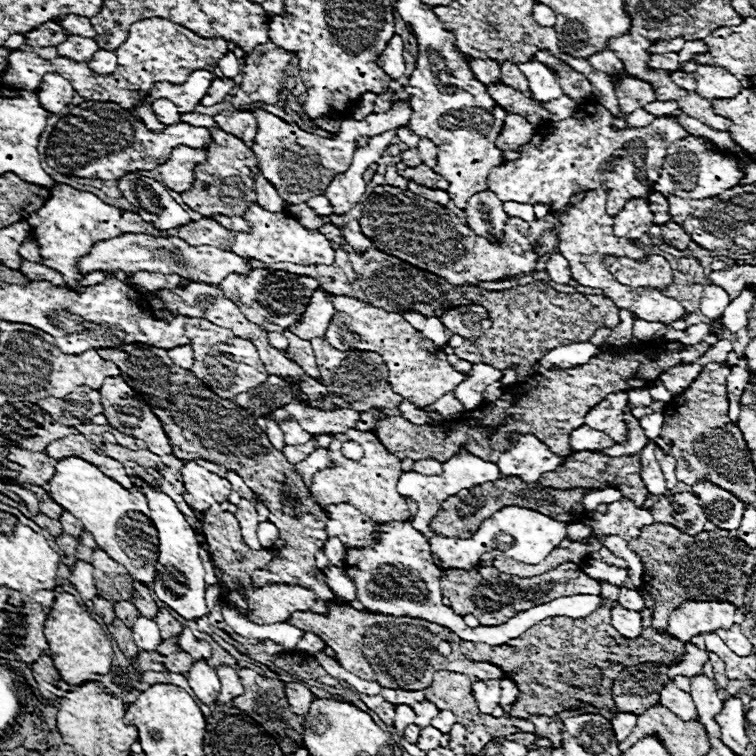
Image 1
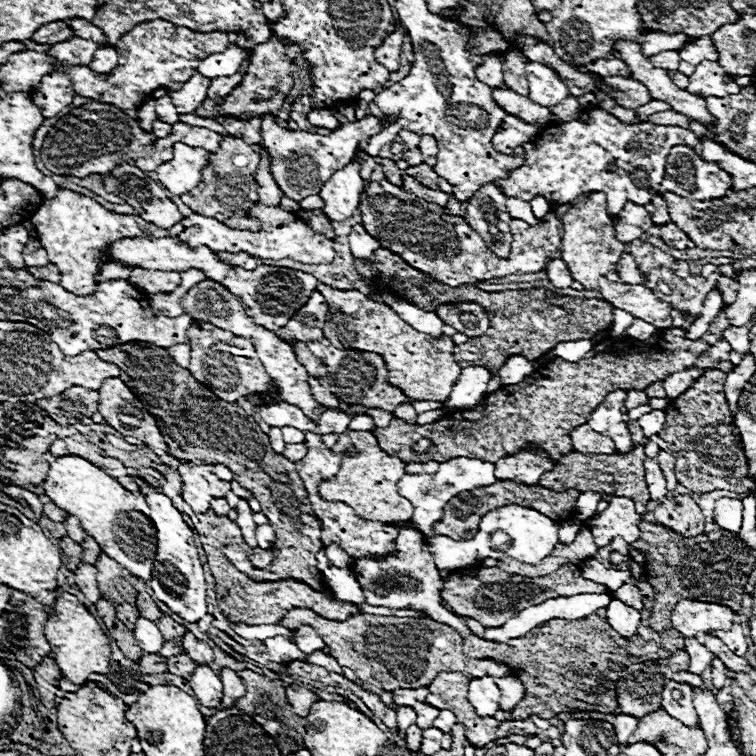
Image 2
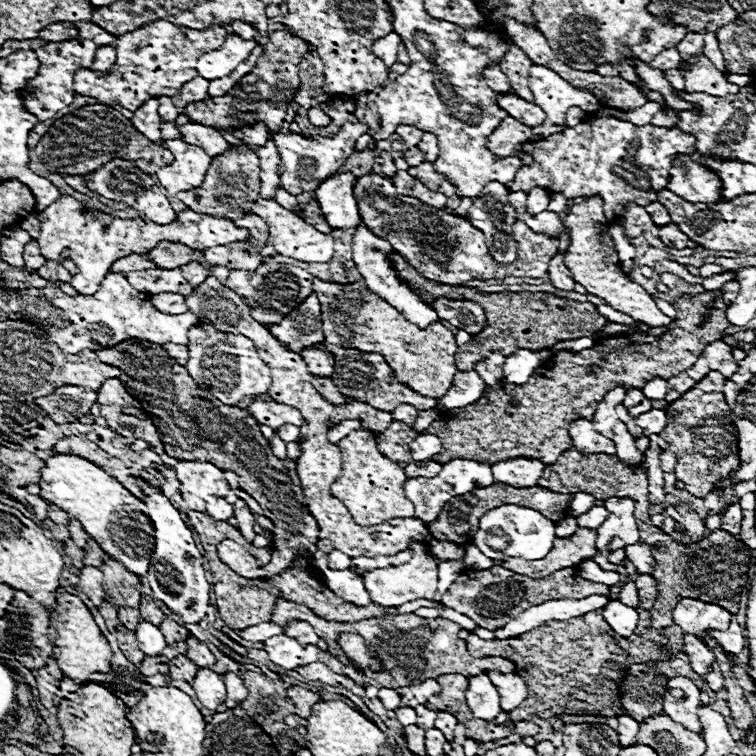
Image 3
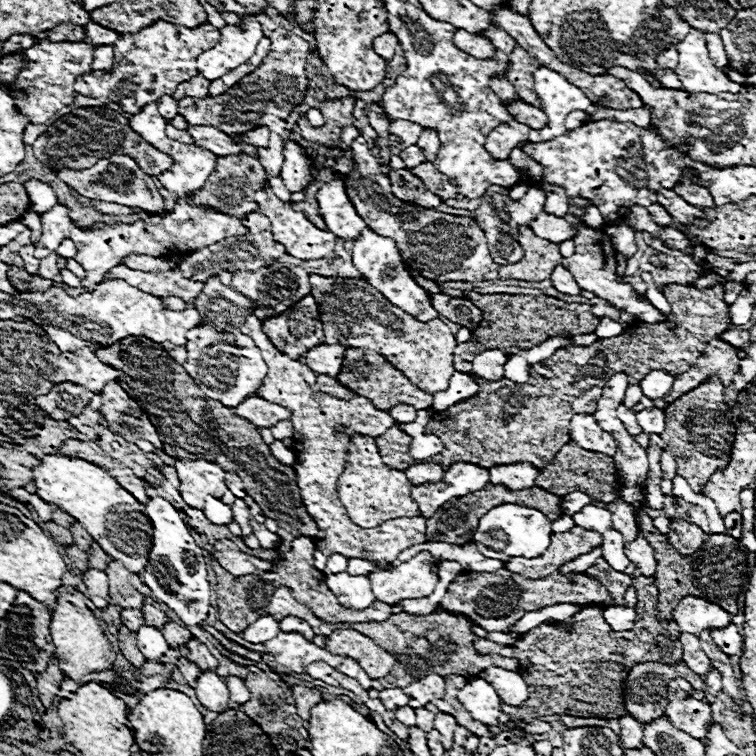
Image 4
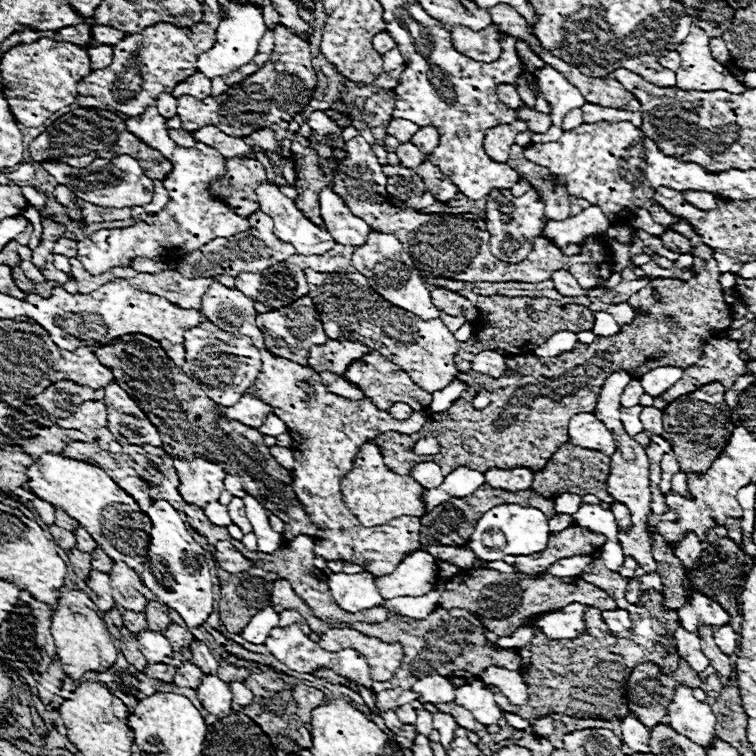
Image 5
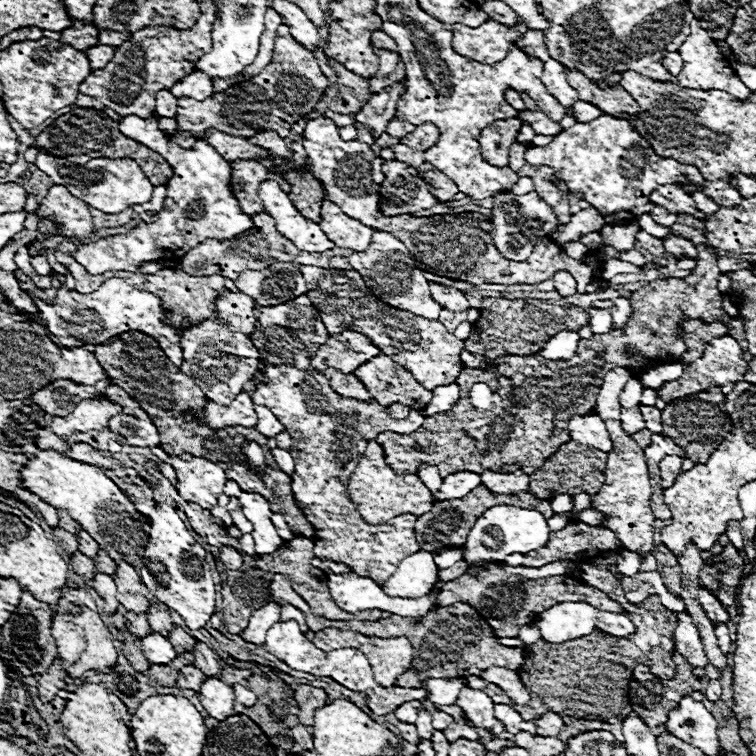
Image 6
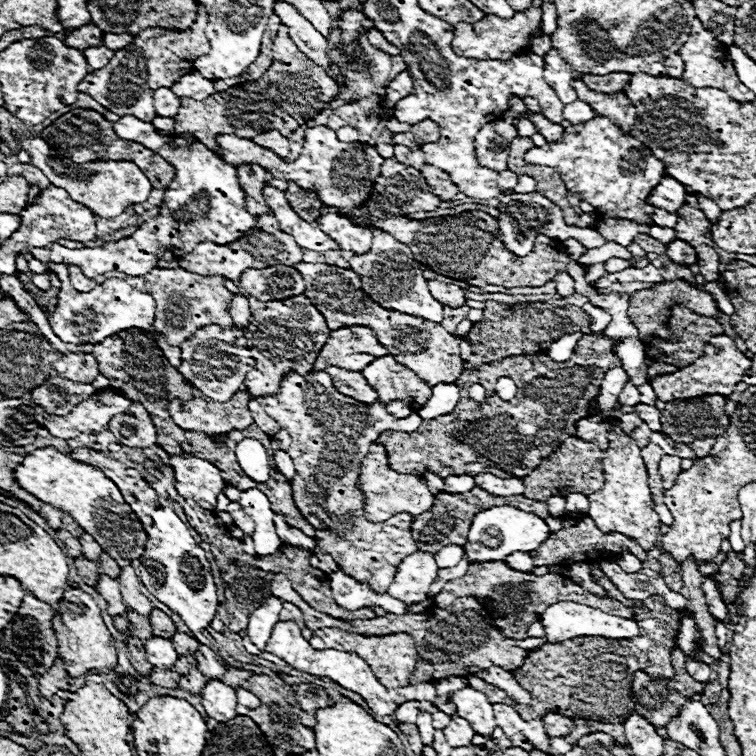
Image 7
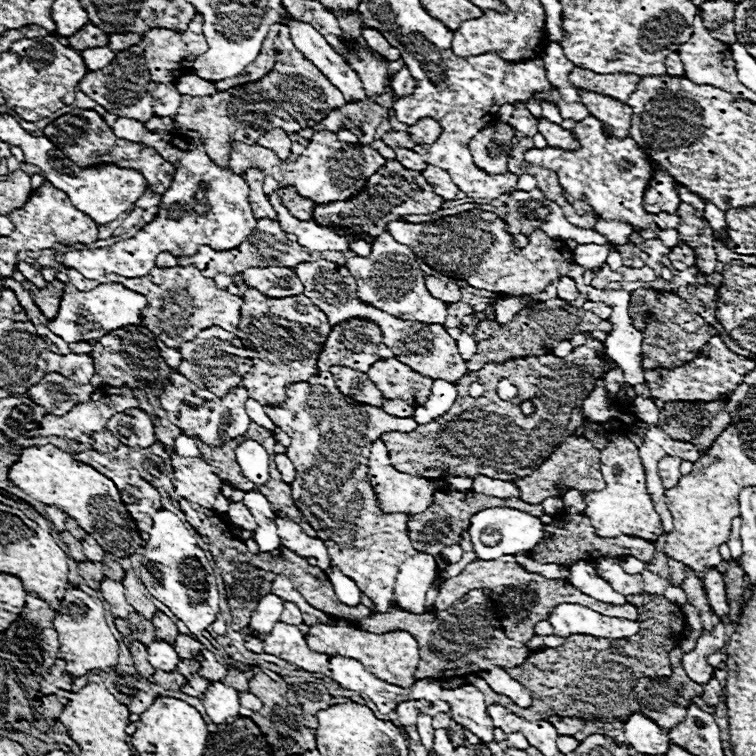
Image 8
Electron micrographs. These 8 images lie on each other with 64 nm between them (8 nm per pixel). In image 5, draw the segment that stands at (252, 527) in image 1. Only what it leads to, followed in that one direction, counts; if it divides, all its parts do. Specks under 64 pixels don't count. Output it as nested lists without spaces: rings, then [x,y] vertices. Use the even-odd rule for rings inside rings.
[[[232,498],[232,502],[228,504],[228,510],[230,510],[230,516],[232,516],[232,522],[244,532],[244,534],[250,534],[252,532],[252,524],[248,522],[246,518],[246,510],[244,510],[244,502],[240,498]]]

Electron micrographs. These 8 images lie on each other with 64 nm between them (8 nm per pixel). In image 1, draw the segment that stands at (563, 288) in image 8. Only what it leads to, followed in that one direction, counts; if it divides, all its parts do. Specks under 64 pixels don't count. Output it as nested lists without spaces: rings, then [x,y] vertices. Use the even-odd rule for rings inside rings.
[[[552,252],[548,262],[546,262],[546,272],[550,274],[550,278],[558,284],[568,284],[570,280],[570,266],[568,260],[560,254],[560,252]]]

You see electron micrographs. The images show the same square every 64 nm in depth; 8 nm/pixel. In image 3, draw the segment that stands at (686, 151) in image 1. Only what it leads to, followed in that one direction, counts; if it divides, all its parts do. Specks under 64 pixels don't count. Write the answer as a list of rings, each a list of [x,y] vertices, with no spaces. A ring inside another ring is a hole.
[[[676,154],[672,160],[666,188],[680,194],[680,198],[688,202],[718,202],[722,196],[720,176],[714,170],[694,162],[688,154]]]

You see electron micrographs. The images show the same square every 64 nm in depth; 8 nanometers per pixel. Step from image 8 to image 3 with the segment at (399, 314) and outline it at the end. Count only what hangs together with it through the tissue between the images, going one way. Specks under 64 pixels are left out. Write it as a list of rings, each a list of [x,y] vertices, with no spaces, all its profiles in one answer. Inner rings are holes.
[[[360,224],[360,226],[356,228],[356,232],[354,232],[354,236],[352,236],[352,256],[354,256],[356,268],[360,270],[360,274],[362,274],[364,280],[366,280],[366,286],[368,286],[372,292],[376,292],[380,298],[384,298],[390,306],[394,306],[396,310],[400,310],[400,314],[404,314],[404,318],[406,318],[408,322],[412,322],[412,324],[416,324],[416,326],[420,326],[420,328],[426,328],[428,324],[438,322],[440,318],[436,316],[436,312],[434,312],[428,304],[424,304],[418,294],[414,294],[406,284],[402,284],[402,282],[396,278],[394,270],[392,270],[390,264],[388,264],[388,252],[392,252],[392,246],[388,246],[386,240],[376,238],[364,224]]]

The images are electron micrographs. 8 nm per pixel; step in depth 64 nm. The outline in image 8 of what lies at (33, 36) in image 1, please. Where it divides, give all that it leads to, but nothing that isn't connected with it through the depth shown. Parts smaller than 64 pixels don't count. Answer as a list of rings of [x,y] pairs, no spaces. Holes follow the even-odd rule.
[[[90,24],[80,28],[76,34],[72,34],[70,38],[70,46],[74,50],[84,50],[84,48],[92,48],[92,46],[104,46],[108,44],[108,34],[104,30],[100,30],[98,26]]]

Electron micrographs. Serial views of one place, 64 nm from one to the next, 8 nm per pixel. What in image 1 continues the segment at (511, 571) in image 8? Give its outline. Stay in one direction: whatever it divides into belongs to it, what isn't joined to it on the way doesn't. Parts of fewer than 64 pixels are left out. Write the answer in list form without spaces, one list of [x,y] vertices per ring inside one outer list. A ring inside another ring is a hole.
[[[574,562],[560,564],[556,570],[550,570],[548,574],[540,574],[536,578],[516,578],[498,572],[494,566],[478,566],[476,570],[446,568],[442,570],[440,580],[442,580],[442,594],[450,598],[452,610],[456,610],[456,614],[460,616],[474,614],[478,622],[484,626],[496,626],[500,622],[506,622],[508,618],[512,618],[512,614],[518,614],[520,610],[528,610],[532,606],[562,598],[564,594],[596,594],[596,596],[600,594],[600,582],[586,576],[580,564]]]

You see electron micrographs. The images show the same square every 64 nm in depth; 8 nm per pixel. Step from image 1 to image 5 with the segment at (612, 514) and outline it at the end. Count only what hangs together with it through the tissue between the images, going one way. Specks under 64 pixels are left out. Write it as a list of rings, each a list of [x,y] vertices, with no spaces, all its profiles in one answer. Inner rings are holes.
[[[612,502],[610,510],[616,518],[616,524],[620,530],[630,530],[632,528],[632,520],[630,520],[630,510],[622,504],[622,502]],[[586,555],[559,560],[552,564],[552,566],[550,566],[546,571],[537,574],[535,578],[542,577],[545,574],[560,577],[579,576],[583,572],[584,568],[590,564],[594,558],[595,555]]]

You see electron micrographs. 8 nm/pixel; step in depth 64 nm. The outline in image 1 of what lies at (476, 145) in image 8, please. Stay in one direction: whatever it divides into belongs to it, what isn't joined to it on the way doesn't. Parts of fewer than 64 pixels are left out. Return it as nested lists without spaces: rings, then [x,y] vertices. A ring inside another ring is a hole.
[[[508,114],[504,120],[504,128],[496,140],[500,150],[518,150],[520,146],[528,144],[534,136],[534,124],[530,124],[524,116]]]

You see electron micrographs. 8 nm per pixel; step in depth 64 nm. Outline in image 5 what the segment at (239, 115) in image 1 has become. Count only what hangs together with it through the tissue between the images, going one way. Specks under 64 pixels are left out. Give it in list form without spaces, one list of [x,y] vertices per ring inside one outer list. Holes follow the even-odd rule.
[[[260,128],[256,132],[252,132],[250,136],[244,138],[250,146],[254,148],[262,148],[262,150],[278,150],[276,140],[274,140],[274,132],[270,128]]]

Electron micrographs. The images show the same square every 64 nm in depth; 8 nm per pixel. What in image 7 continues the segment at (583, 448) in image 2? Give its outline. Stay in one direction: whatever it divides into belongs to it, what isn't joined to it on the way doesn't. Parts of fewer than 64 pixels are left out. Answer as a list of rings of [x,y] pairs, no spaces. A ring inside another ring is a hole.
[[[598,416],[580,418],[576,422],[576,434],[574,436],[584,440],[584,442],[592,442],[600,450],[608,450],[607,424],[607,422]]]

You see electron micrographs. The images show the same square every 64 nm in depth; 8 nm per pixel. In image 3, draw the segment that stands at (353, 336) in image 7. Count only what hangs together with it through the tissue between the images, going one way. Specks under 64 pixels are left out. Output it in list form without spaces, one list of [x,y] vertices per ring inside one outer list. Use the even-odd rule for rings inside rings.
[[[304,348],[300,350],[302,360],[306,362],[308,370],[314,376],[332,376],[334,370],[334,358],[322,350],[312,350],[312,348]]]

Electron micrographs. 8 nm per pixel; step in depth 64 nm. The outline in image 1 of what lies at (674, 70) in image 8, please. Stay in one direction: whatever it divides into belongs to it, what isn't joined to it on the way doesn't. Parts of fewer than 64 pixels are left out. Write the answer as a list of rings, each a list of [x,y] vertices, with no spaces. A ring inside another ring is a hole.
[[[652,54],[650,56],[650,62],[648,62],[652,68],[658,68],[658,70],[668,70],[668,72],[674,72],[678,70],[678,54]]]

